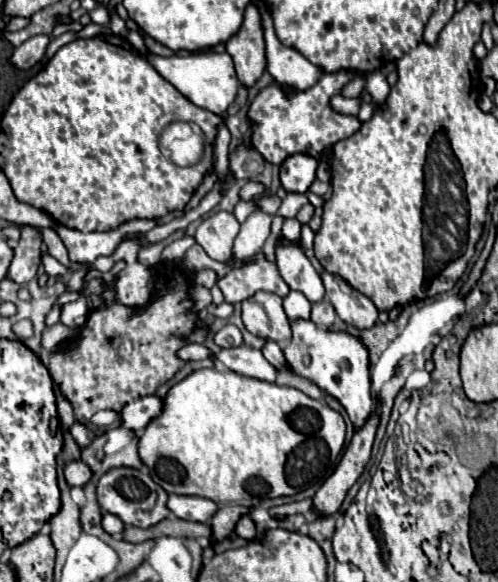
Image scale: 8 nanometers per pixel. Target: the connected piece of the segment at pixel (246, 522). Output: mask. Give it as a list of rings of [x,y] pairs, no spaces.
[[[243,517],[243,519],[239,519],[239,523],[237,523],[237,527],[235,527],[235,533],[239,535],[239,537],[243,537],[243,539],[255,539],[255,523],[251,521],[251,517]]]

